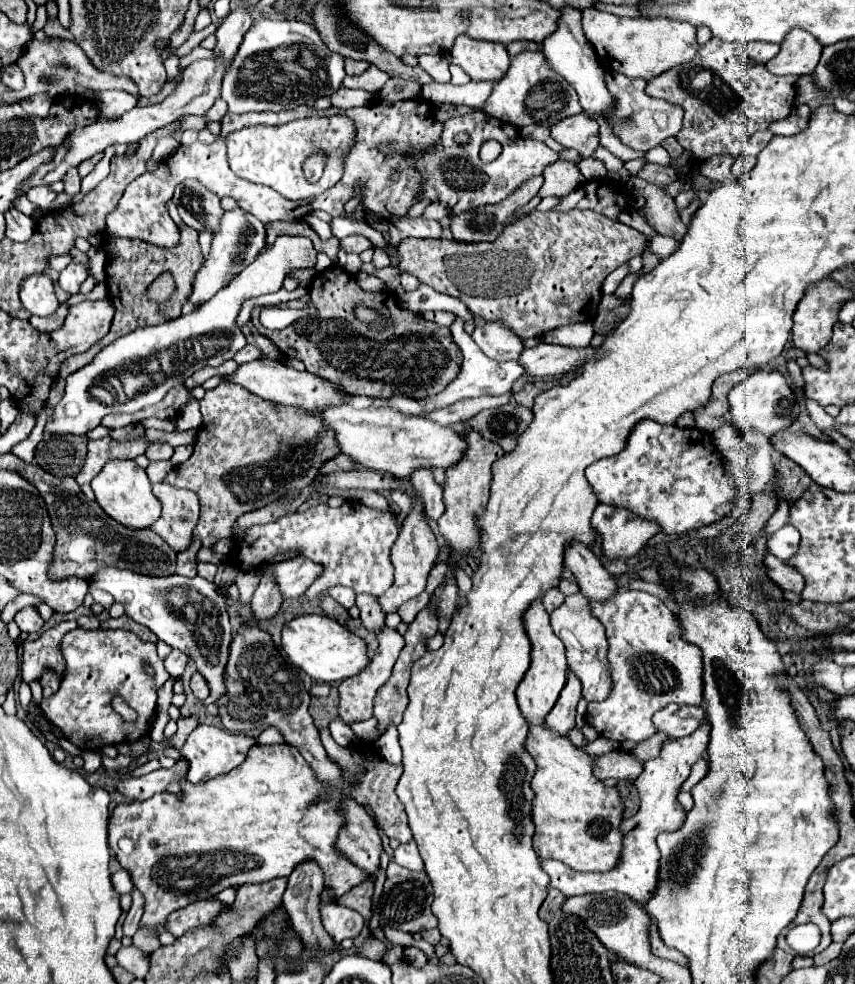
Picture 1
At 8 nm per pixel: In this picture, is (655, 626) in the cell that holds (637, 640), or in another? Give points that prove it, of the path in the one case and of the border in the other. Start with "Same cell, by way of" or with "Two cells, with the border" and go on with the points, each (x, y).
Same cell, by way of (636, 639)

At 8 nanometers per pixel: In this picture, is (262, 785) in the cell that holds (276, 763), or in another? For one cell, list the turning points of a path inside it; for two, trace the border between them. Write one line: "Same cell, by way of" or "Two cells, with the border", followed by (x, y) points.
Same cell, by way of (251, 782), (261, 786)

